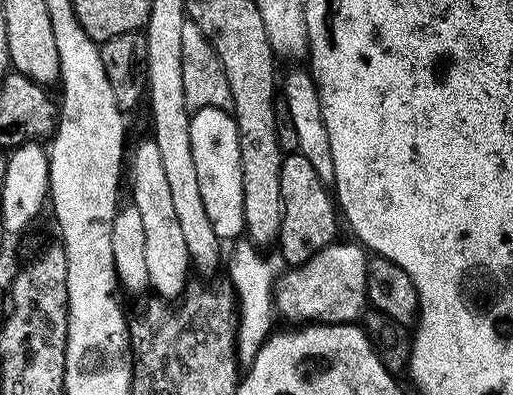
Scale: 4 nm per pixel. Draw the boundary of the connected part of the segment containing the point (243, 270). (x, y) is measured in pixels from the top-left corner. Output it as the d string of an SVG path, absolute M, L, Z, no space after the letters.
M238 240L233 246L234 249L229 255L229 259L225 261L225 271L227 267L228 282L236 295L237 310L239 313L239 327L236 331L235 349L238 353L238 361L242 368L248 368L256 359L257 353L261 349L261 345L267 340L268 336L272 334L274 319L277 319L277 312L274 308L274 284L275 272L269 260L265 259L260 248L255 246L250 240Z

